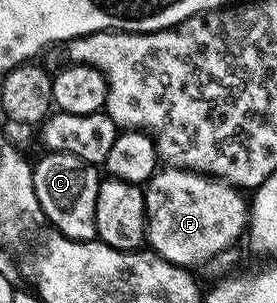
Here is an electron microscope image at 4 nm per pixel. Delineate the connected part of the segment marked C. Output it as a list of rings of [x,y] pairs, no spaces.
[[[43,152],[43,157],[33,162],[34,190],[36,199],[40,199],[40,207],[44,211],[47,221],[54,226],[58,232],[64,234],[73,241],[93,241],[98,236],[96,231],[96,195],[100,184],[99,170],[91,165],[89,161],[80,159],[71,153]]]

